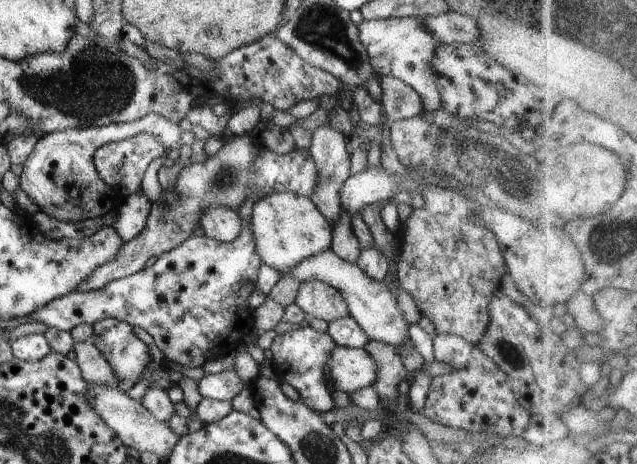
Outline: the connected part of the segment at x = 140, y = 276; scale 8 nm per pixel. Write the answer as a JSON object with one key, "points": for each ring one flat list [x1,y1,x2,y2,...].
{"points":[[255,192,236,210,241,216,241,234,233,242,222,243,205,235,189,236,177,248,161,254,152,266,143,267,131,276,113,280,99,290,75,291,63,298,57,298,43,308,37,308,33,314,24,318,24,321,41,322,45,326,69,332,80,324,94,325,101,319,116,318,145,330,151,338,150,342,157,345,166,360,187,368,201,368,214,356,235,351,252,337,255,327,253,310,247,300,258,288,257,274,262,262,253,244,249,218,254,204,263,197]]}

